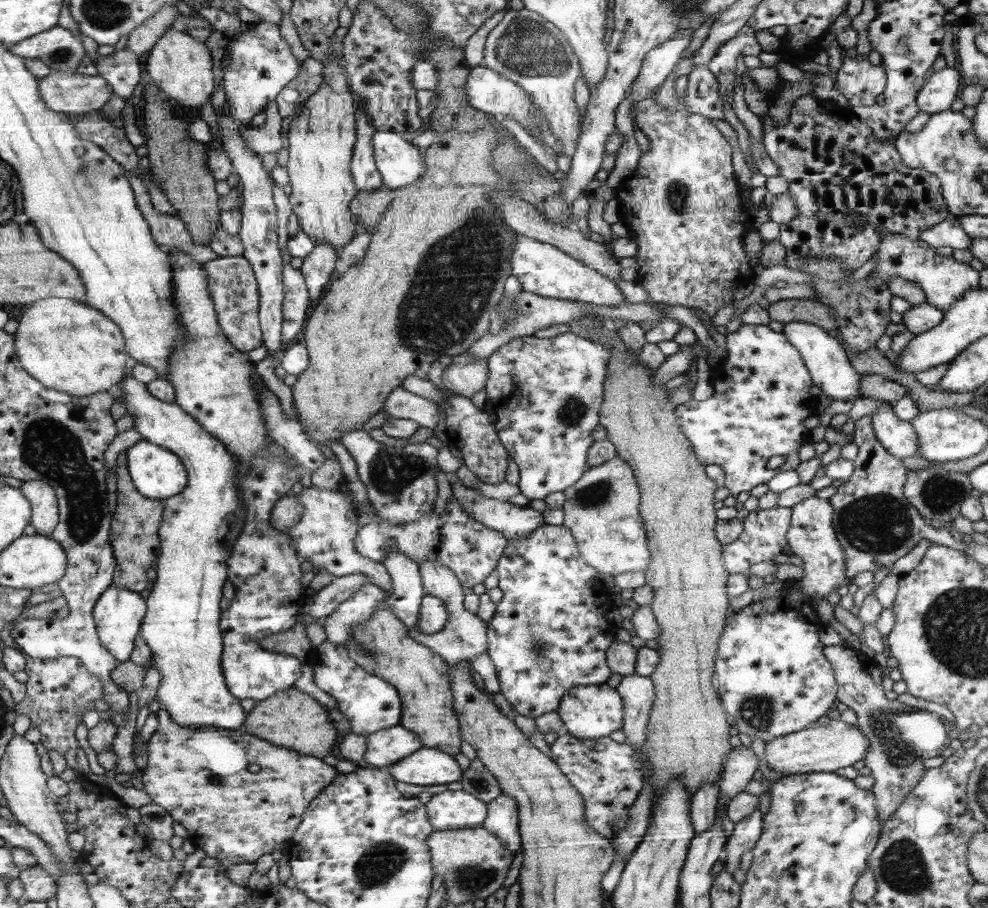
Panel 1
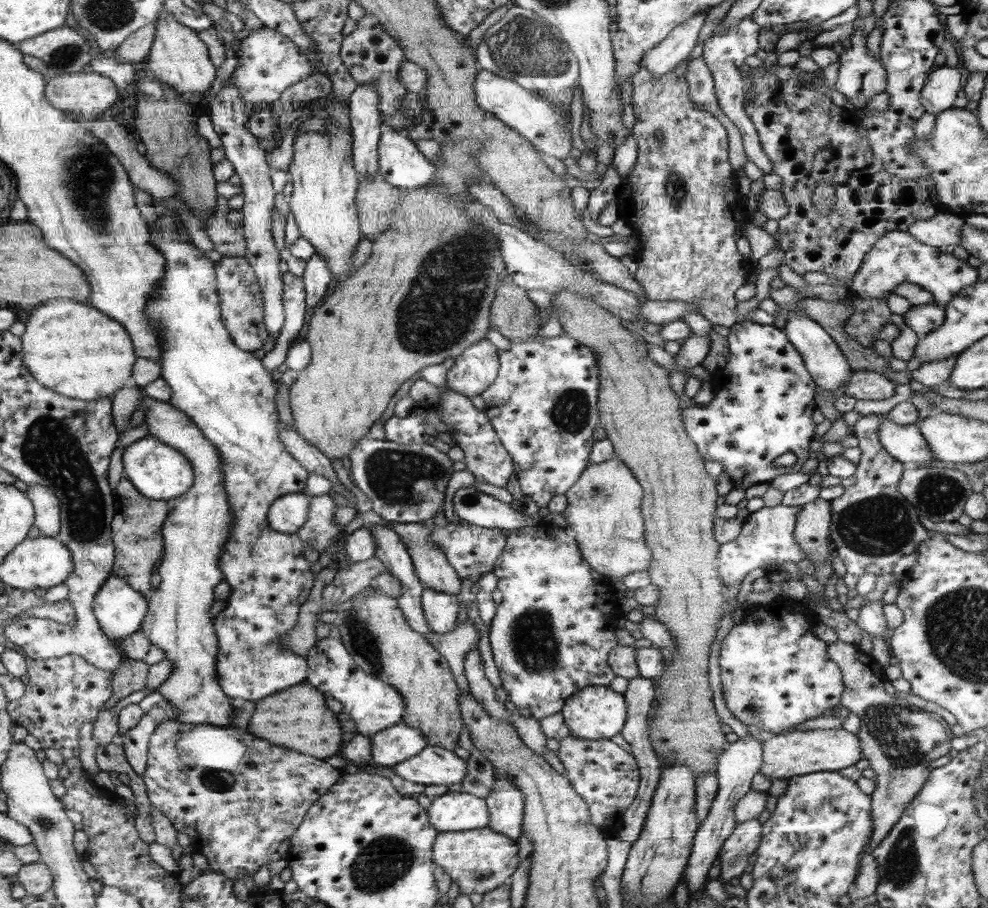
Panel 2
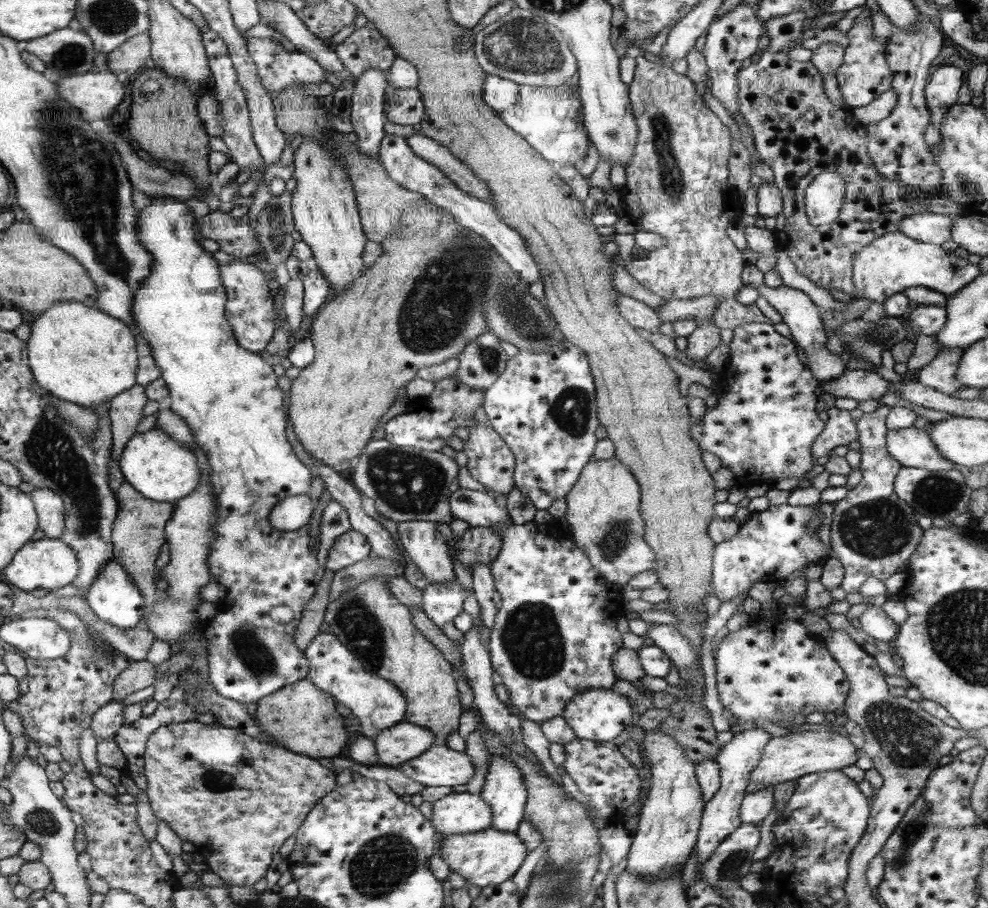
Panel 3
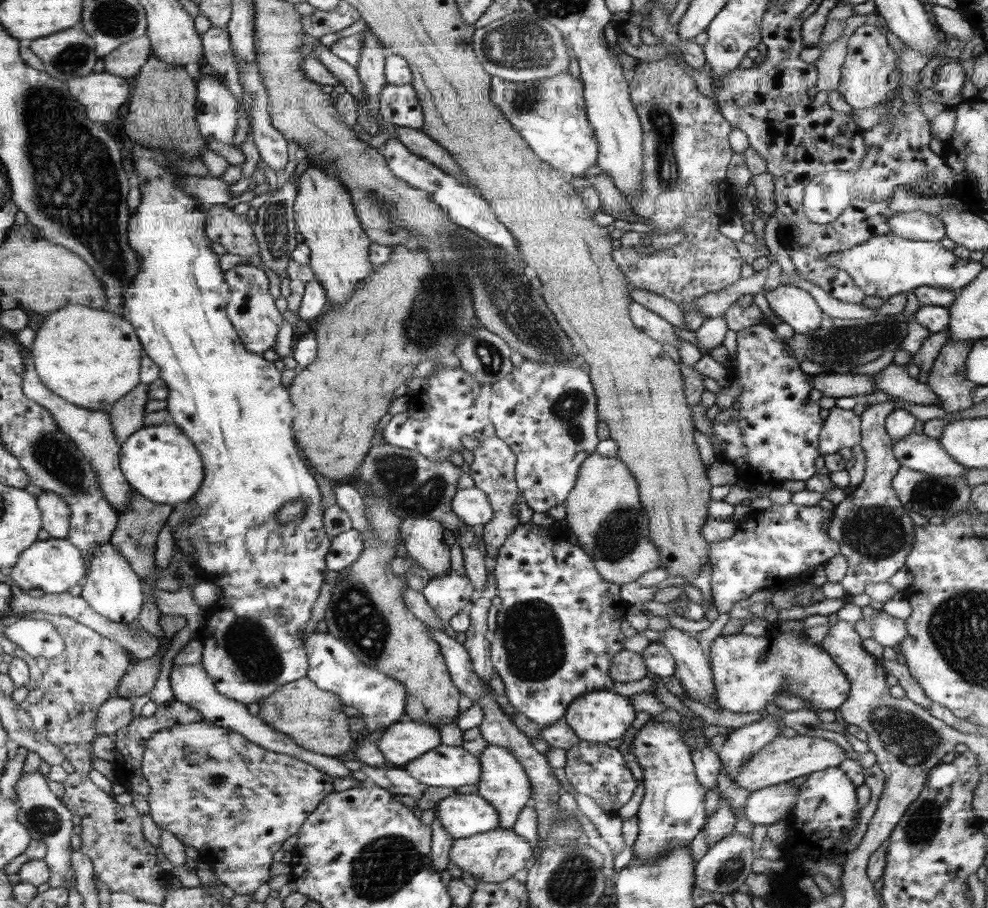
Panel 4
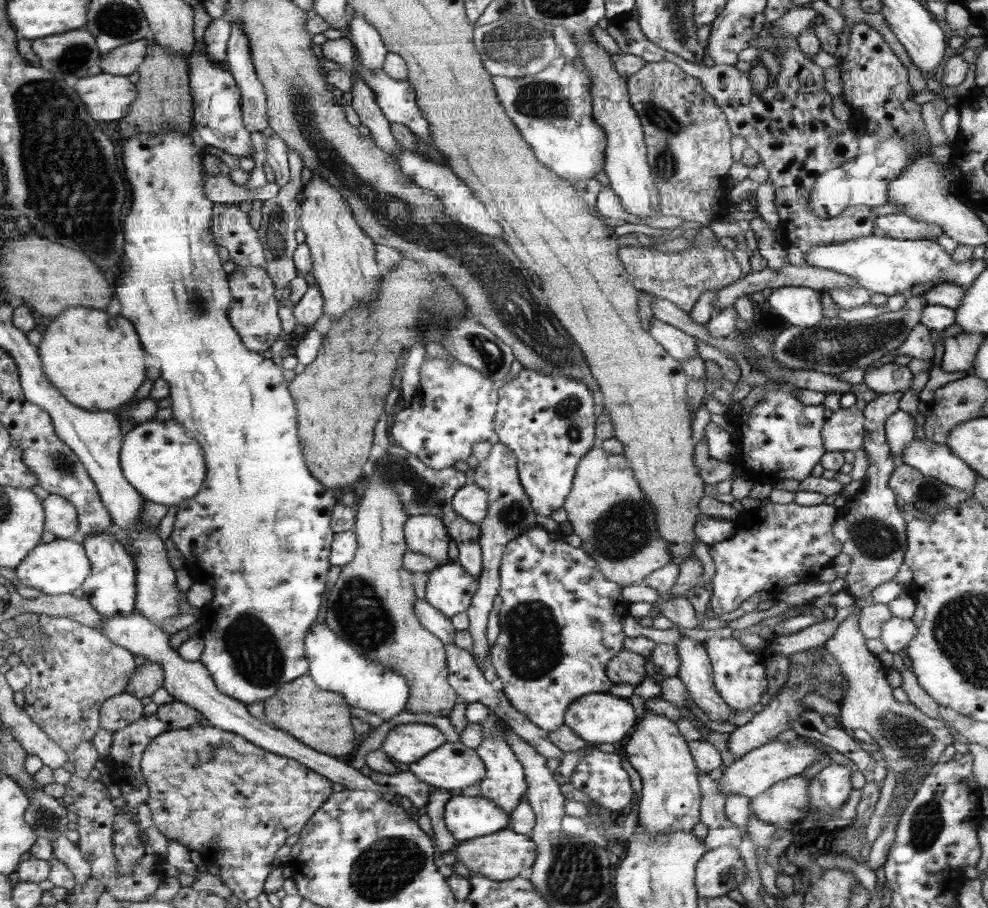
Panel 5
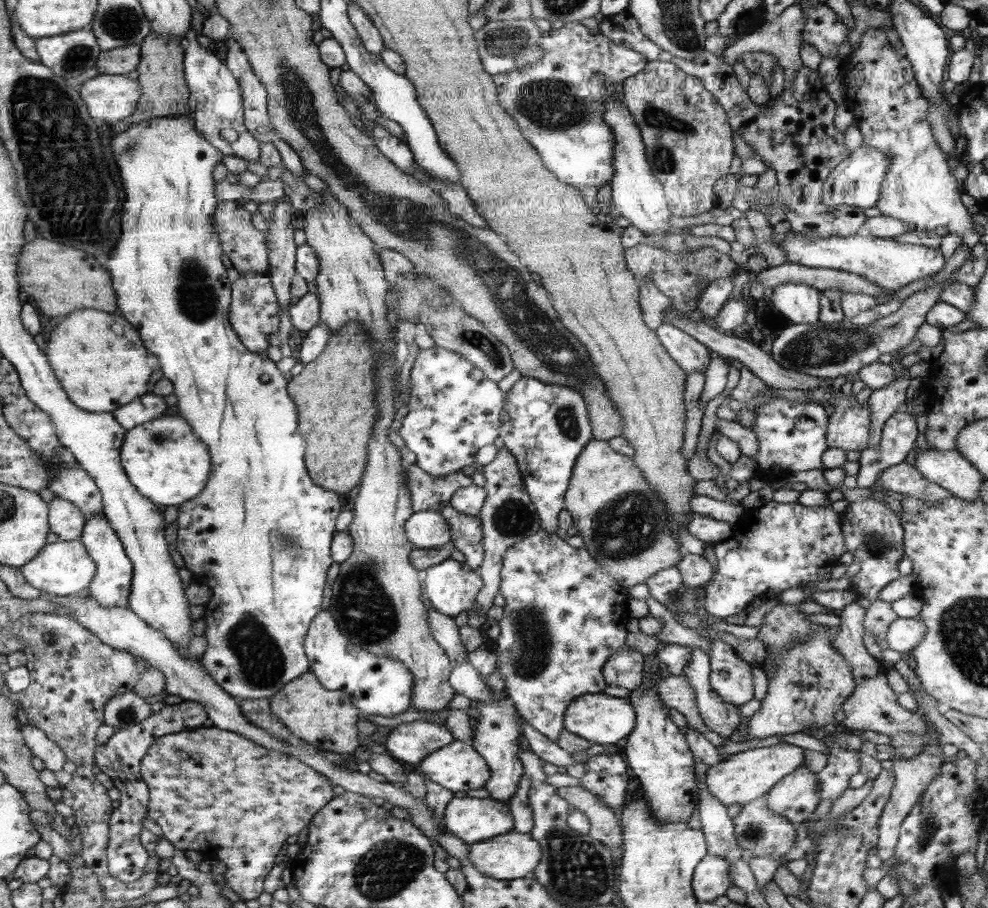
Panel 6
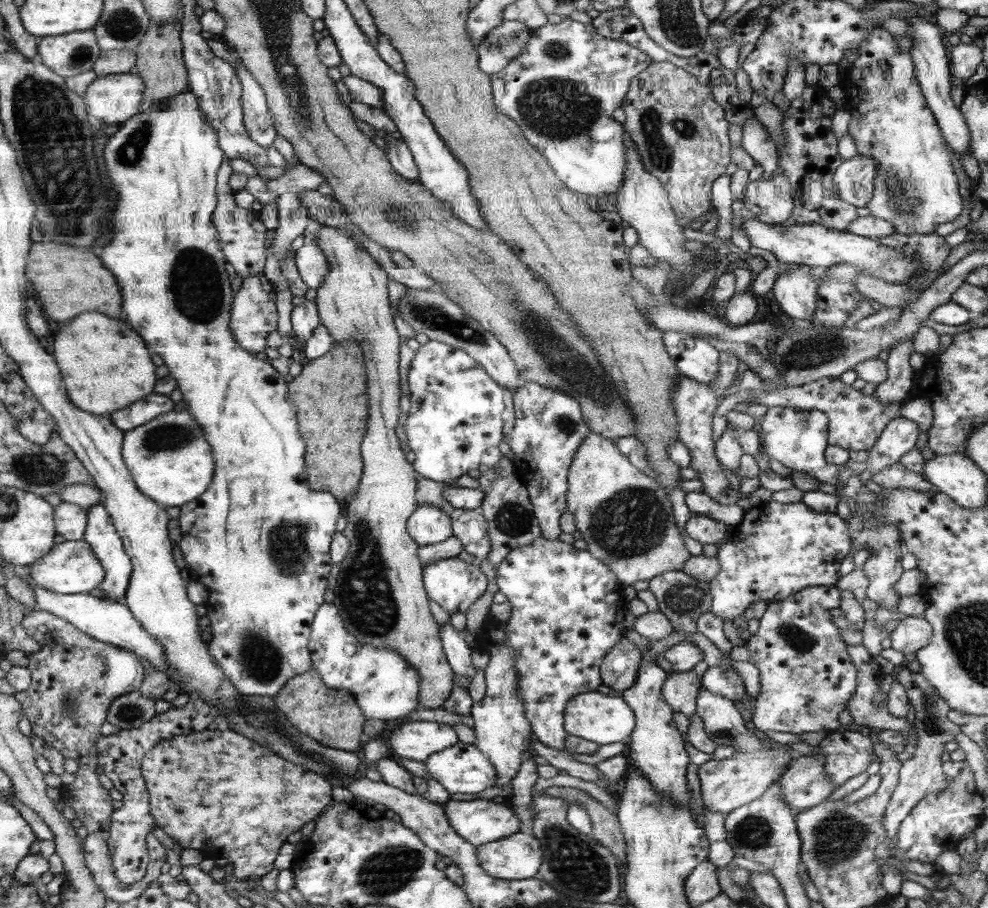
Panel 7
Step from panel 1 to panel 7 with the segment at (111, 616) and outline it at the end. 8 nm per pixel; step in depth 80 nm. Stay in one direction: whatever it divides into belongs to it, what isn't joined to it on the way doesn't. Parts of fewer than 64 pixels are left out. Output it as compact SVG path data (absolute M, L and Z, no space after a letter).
M102 503L92 506L88 511L88 528L85 530L85 538L82 540L89 543L94 554L101 560L102 567L105 568L105 581L99 585L99 589L107 595L102 598L122 602L132 577L133 562L125 550L124 540L117 534L117 528L113 526L113 518L110 517Z

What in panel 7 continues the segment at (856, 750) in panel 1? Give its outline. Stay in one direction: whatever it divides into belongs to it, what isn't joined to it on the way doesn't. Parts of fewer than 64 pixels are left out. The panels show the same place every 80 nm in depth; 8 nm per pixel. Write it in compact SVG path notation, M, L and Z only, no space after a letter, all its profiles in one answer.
M787 745L787 750L767 748L754 752L738 752L729 759L713 758L700 764L698 777L700 778L700 796L705 808L728 814L737 808L750 804L760 798L766 789L786 772L790 761L793 761L792 749Z

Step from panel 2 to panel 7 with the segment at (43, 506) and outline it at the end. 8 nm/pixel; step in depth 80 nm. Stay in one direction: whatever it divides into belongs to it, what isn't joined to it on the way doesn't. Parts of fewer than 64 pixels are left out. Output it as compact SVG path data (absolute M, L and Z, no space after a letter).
M61 502L54 507L54 518L58 534L66 541L76 541L85 538L88 528L88 511L73 503Z

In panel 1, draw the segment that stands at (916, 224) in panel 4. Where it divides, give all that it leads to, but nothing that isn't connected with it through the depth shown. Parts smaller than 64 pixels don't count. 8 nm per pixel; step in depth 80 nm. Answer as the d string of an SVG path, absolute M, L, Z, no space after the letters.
M955 216L945 218L942 222L921 230L919 239L935 249L940 246L950 246L953 249L969 250L971 243L971 236L962 228L961 222Z

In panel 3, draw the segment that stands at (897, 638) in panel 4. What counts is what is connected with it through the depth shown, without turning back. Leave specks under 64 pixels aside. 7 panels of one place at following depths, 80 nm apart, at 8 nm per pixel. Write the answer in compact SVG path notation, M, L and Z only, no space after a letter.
M868 604L859 621L862 631L866 632L874 641L892 644L898 635L899 624L896 624L896 621L892 620L882 607Z

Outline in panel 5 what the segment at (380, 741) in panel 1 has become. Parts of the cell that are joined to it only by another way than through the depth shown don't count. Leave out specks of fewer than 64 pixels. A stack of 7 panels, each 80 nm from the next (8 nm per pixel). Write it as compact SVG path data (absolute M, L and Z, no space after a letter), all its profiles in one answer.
M406 723L396 725L387 734L382 750L404 768L420 761L428 753L444 745L444 734L427 723Z

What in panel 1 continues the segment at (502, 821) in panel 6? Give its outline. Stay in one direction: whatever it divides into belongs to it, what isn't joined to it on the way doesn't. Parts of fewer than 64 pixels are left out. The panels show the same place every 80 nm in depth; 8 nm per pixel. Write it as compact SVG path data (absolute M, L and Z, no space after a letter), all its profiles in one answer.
M464 789L433 794L426 806L437 830L474 829L484 826L488 804Z

